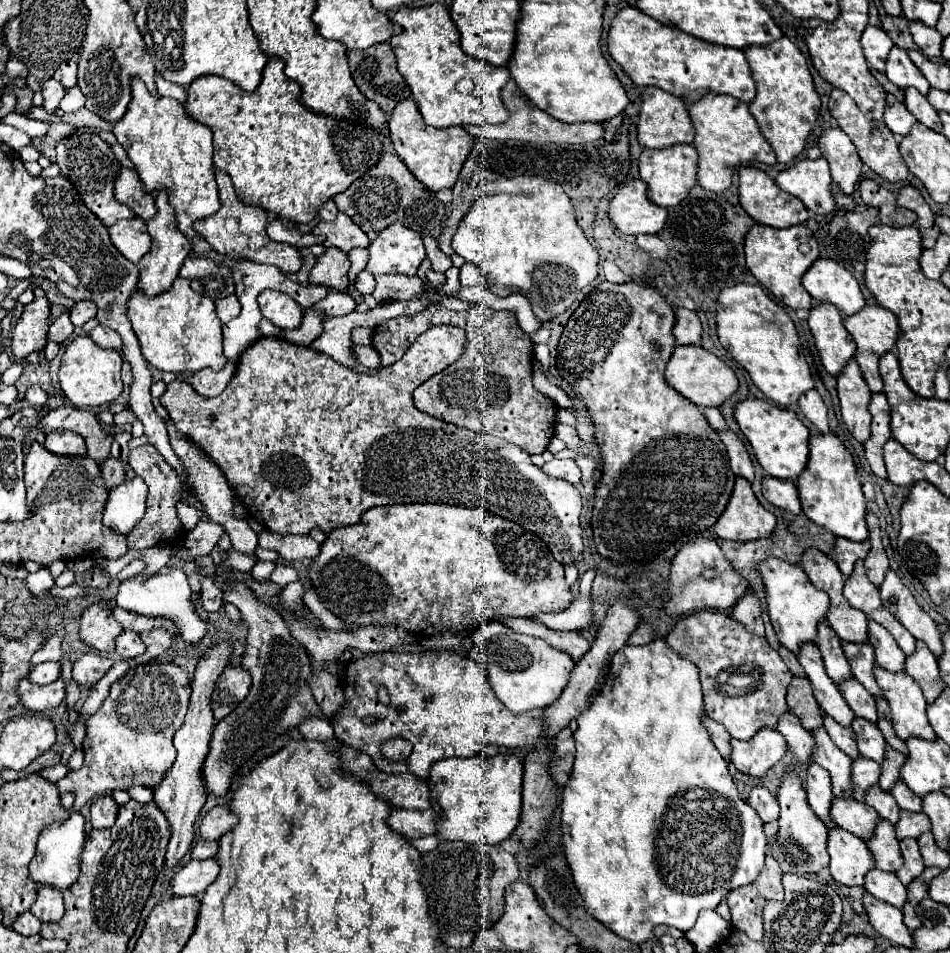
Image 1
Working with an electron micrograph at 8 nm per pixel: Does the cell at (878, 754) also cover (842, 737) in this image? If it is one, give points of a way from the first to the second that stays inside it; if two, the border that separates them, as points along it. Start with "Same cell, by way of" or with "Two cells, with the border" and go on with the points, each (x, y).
Two cells, with the border (851, 727), (852, 730), (854, 730), (855, 732), (858, 750), (860, 751), (861, 755)

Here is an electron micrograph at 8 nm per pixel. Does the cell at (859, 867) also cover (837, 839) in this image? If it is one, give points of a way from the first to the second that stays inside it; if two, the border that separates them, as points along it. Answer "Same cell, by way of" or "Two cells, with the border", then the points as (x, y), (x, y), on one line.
Same cell, by way of (857, 865)

